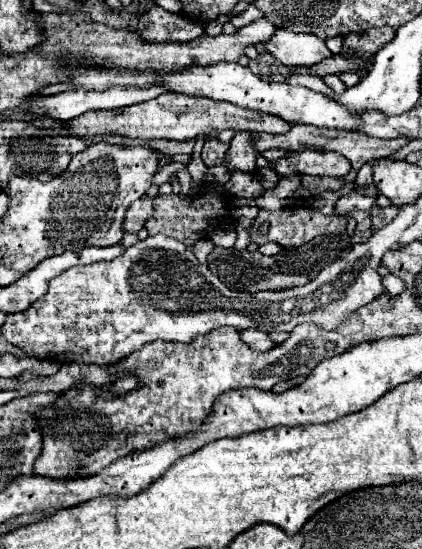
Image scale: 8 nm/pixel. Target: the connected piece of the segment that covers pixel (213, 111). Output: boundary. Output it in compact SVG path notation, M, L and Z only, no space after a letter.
M164 94L154 100L126 106L126 108L116 108L116 110L84 112L84 116L76 116L68 120L66 126L72 128L72 136L76 138L120 134L126 138L140 138L140 140L192 140L192 138L210 134L212 130L220 132L226 128L284 134L292 128L290 124L284 124L284 120L280 120L278 116L268 116L264 112L246 110L228 102L214 102L210 98L196 98L196 96L188 98L182 94Z

